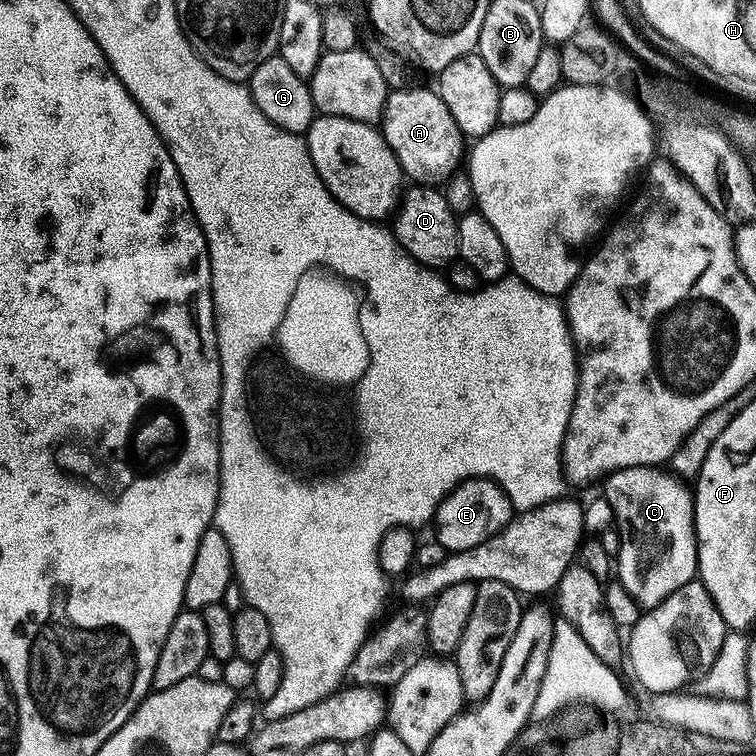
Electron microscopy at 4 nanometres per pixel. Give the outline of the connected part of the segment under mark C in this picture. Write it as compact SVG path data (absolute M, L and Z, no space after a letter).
M660 466L619 468L603 481L604 496L616 515L614 524L621 540L618 580L644 610L657 607L668 595L674 594L674 590L692 582L698 572L694 492L689 485L687 488L683 484L685 481L679 475L671 471L663 472L664 470Z

